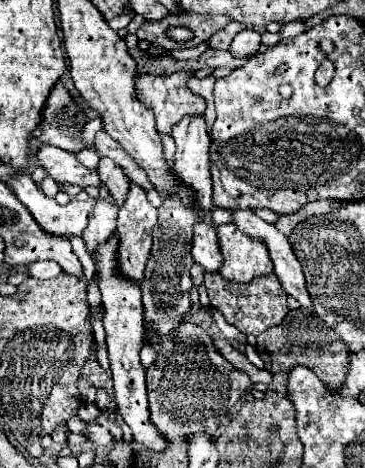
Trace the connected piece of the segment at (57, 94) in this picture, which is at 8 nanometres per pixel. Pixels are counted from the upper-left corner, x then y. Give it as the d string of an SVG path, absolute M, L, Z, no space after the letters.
M59 81L59 85L55 85L55 89L51 91L47 109L43 109L43 121L39 129L35 129L35 139L71 153L79 153L85 147L93 147L83 143L79 137L83 125L89 121L89 115L83 113L87 109L87 105L77 105L65 85L61 85Z

